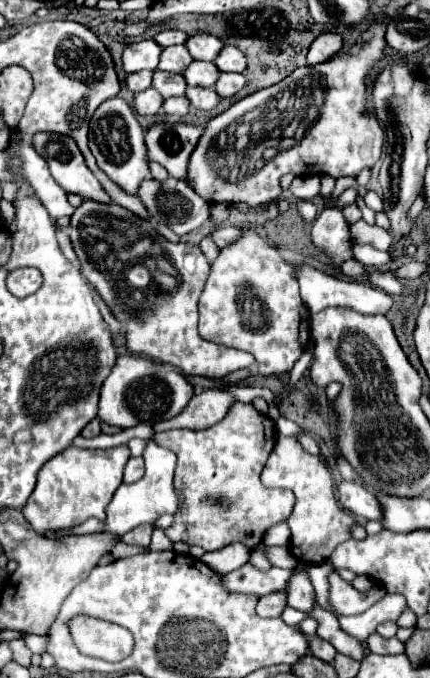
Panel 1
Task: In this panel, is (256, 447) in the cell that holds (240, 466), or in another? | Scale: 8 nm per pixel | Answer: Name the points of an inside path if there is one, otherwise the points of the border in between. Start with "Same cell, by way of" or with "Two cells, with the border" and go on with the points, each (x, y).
Same cell, by way of (251, 458)

